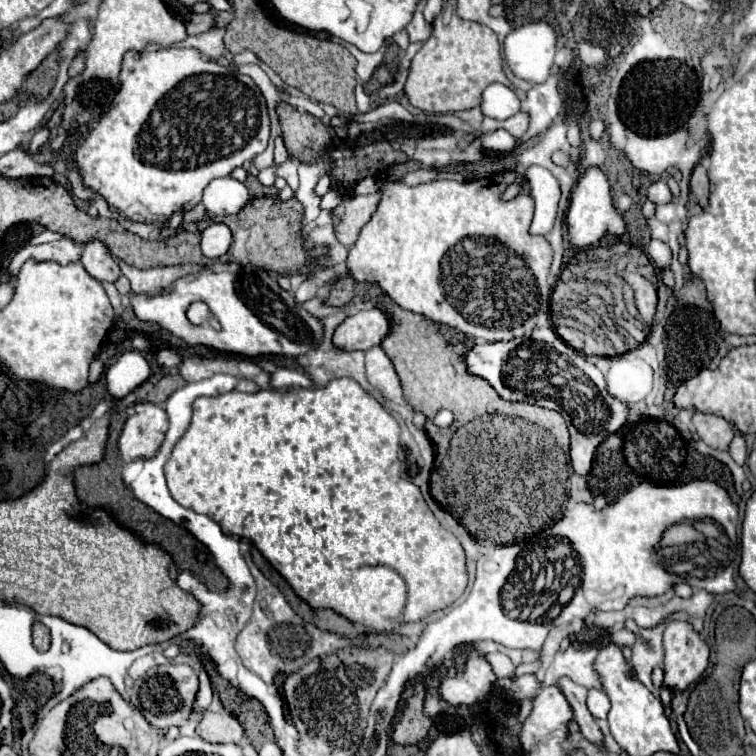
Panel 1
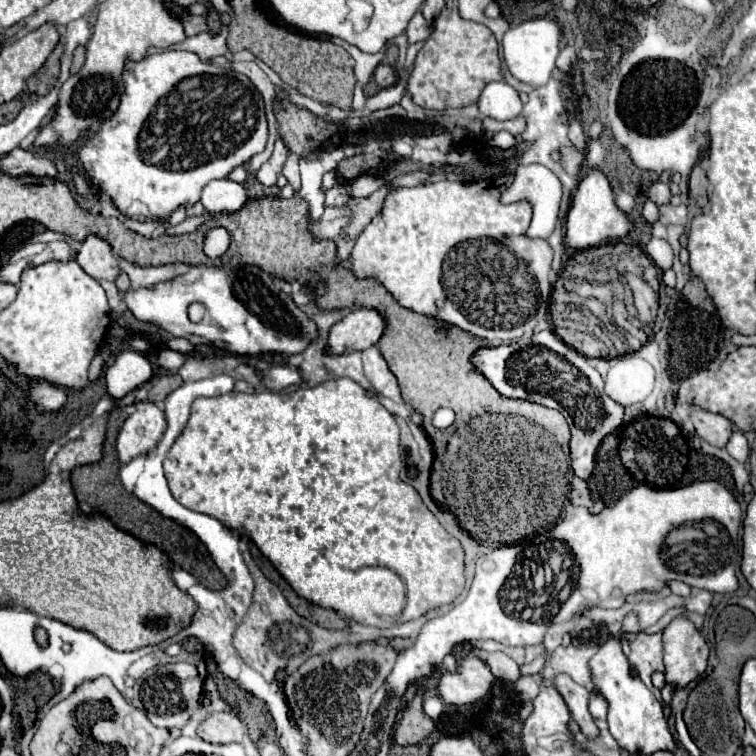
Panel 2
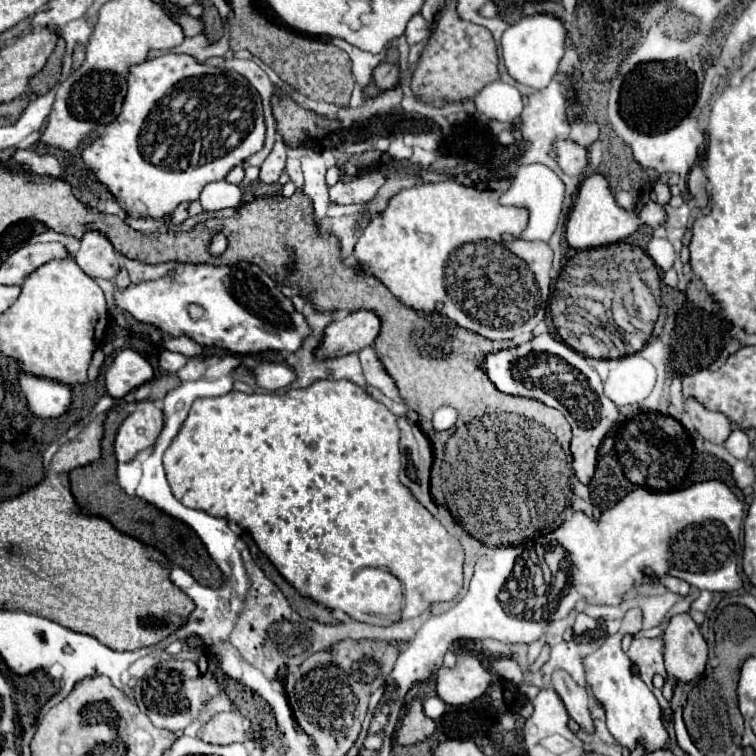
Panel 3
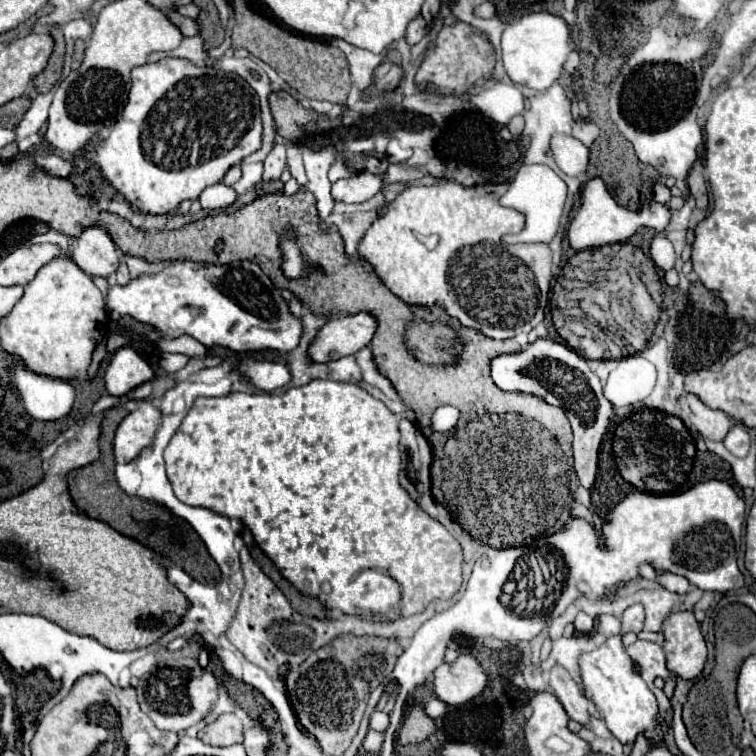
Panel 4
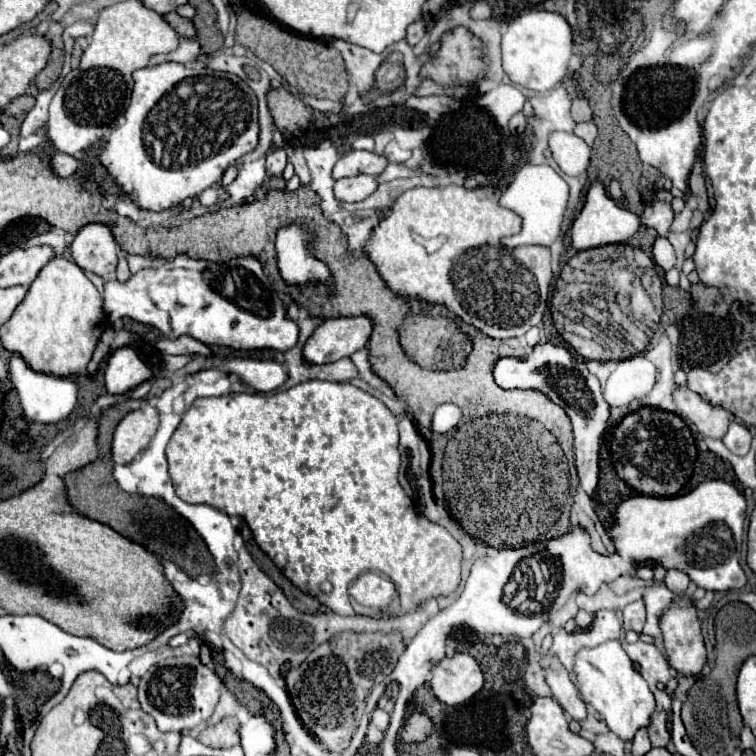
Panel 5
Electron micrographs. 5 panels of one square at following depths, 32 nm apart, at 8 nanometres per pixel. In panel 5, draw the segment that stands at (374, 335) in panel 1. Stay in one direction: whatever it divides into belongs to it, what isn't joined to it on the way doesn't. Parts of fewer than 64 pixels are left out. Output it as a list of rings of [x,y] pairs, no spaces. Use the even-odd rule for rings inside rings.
[[[366,316],[328,318],[306,340],[302,358],[308,364],[328,364],[352,356],[364,348],[372,332],[372,322]]]

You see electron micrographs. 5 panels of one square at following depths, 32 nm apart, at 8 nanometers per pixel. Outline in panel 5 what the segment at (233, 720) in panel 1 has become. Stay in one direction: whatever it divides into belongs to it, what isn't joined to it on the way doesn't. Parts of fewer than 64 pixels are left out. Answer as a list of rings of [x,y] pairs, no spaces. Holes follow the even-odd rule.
[[[226,718],[216,726],[208,726],[198,734],[198,740],[210,748],[232,748],[240,742],[238,720]]]

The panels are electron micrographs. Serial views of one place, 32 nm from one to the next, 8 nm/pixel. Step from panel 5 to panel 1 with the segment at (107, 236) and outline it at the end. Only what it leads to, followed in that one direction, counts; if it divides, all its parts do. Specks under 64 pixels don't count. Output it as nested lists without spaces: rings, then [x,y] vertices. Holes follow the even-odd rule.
[[[94,238],[82,246],[80,264],[98,282],[116,282],[120,276],[118,260],[108,252],[108,246],[104,242]]]

